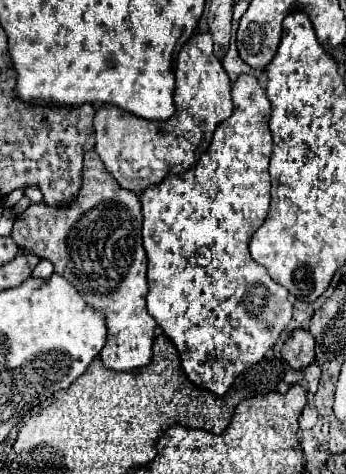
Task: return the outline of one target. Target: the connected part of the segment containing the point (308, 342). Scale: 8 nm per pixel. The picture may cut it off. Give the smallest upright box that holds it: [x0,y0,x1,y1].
[281,329,315,369]

